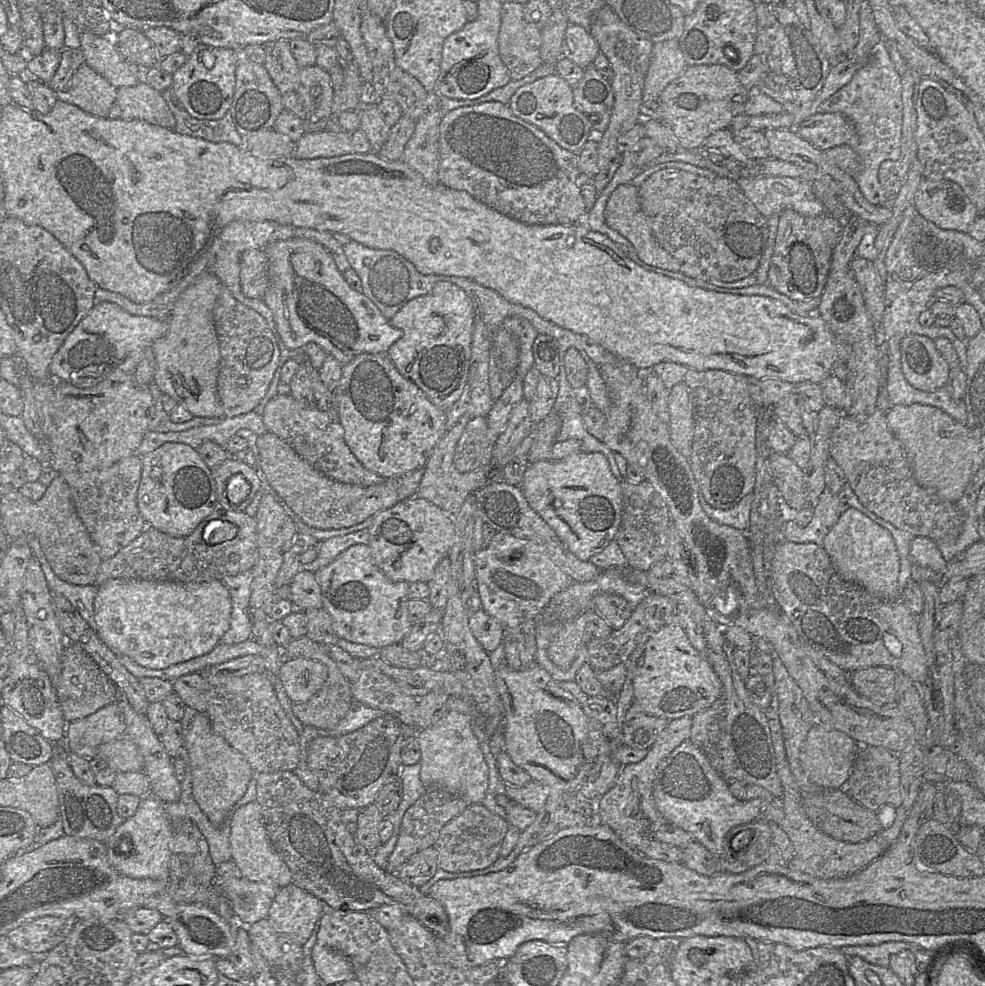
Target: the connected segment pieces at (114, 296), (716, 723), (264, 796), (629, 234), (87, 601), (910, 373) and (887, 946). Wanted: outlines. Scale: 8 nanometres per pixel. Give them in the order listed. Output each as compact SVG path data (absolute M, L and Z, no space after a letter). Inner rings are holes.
M181 280L172 289L157 295L153 300L147 303L135 303L118 293L97 287L94 295L94 305L101 302L112 302L132 315L168 321L174 308L171 302L180 291L180 283Z
M714 621L700 624L706 642L706 659L722 684L720 697L707 709L692 716L689 741L708 758L713 769L725 780L739 780L765 788L781 798L783 787L777 774L775 750L765 711L750 699L745 681L738 675L732 657L733 647L724 638L723 628Z
M276 771L255 773L256 799L261 806L265 827L270 842L287 864L292 883L321 900L325 907L336 910L370 912L382 905L396 905L405 913L417 918L437 937L449 932L449 917L444 906L414 887L401 881L396 874L380 868L373 860L372 853L358 844L341 818L341 811L324 794L305 786L294 771Z
M631 184L619 185L610 195L604 217L606 224L625 237L634 247L638 257L646 264L660 269L679 272L679 262L656 240L647 217L640 206L639 188Z
M34 537L25 539L31 547L33 556L38 559L41 565L51 594L60 594L69 600L87 624L96 631L94 622L94 599L97 595L96 585L75 585L61 580L53 572L41 550L38 540Z
M907 335L901 341L900 351L902 372L914 388L934 392L949 383L950 366L931 338Z
M888 941L876 945L843 946L839 949L848 957L858 956L871 964L888 967L892 955L902 950L915 952L923 948L908 942Z

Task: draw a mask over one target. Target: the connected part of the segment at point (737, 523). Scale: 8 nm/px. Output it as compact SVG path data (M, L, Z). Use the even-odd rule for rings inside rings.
M753 491L745 496L736 506L728 510L713 508L706 502L700 492L698 499L705 514L713 521L736 528L745 533L748 532L750 526L751 505L753 502Z

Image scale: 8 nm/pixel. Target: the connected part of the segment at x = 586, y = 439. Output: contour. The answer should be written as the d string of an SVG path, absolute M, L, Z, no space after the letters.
M565 363L560 364L559 373L555 377L558 381L558 394L552 411L561 418L561 428L556 441L575 439L580 443L581 452L599 452L609 463L609 468L615 478L621 482L621 474L614 453L601 440L592 436L585 428L581 417L583 402L585 400L585 385L583 388L573 389L566 378Z

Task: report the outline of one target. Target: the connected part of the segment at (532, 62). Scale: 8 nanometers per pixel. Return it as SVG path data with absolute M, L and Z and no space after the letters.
M502 3L497 42L500 59L513 81L523 79L543 63L541 30L526 20L520 3Z

